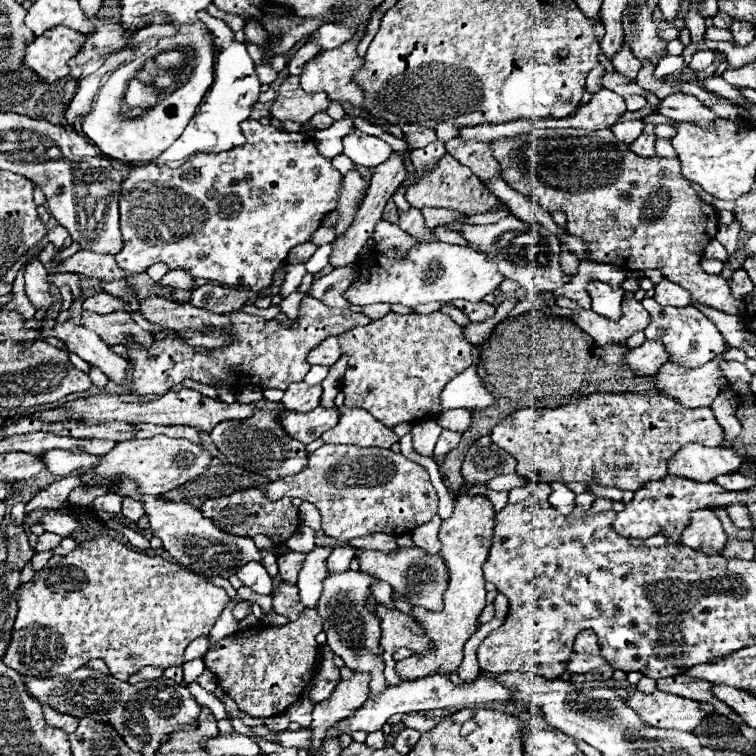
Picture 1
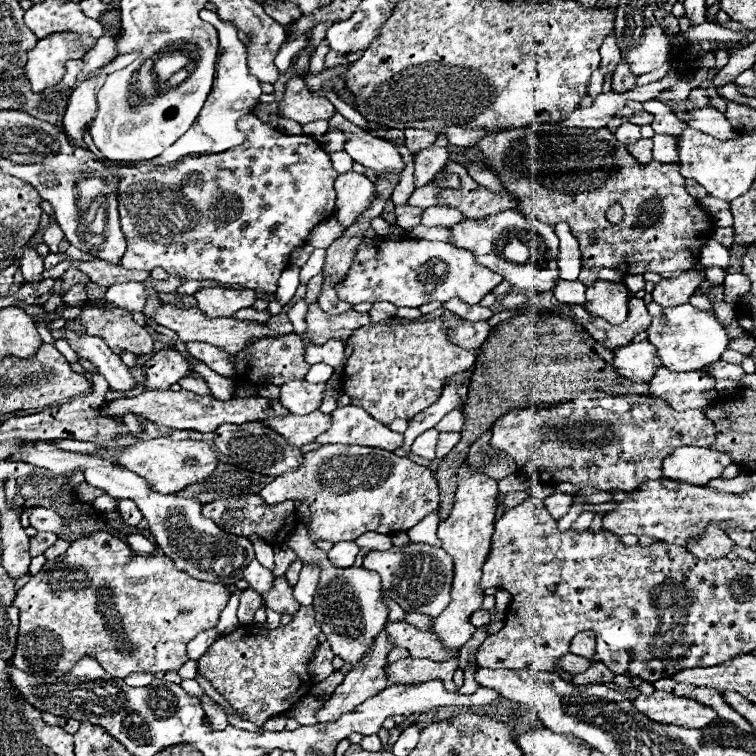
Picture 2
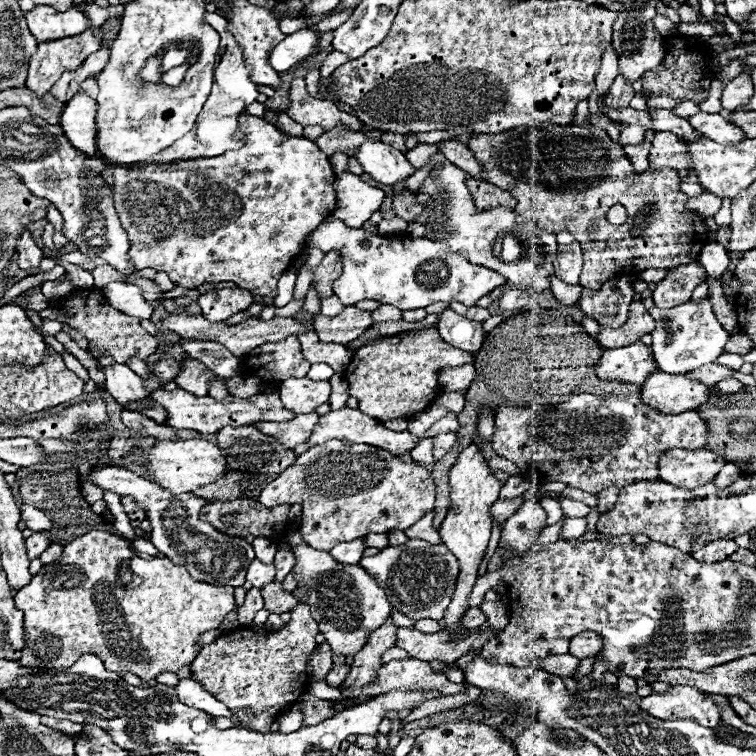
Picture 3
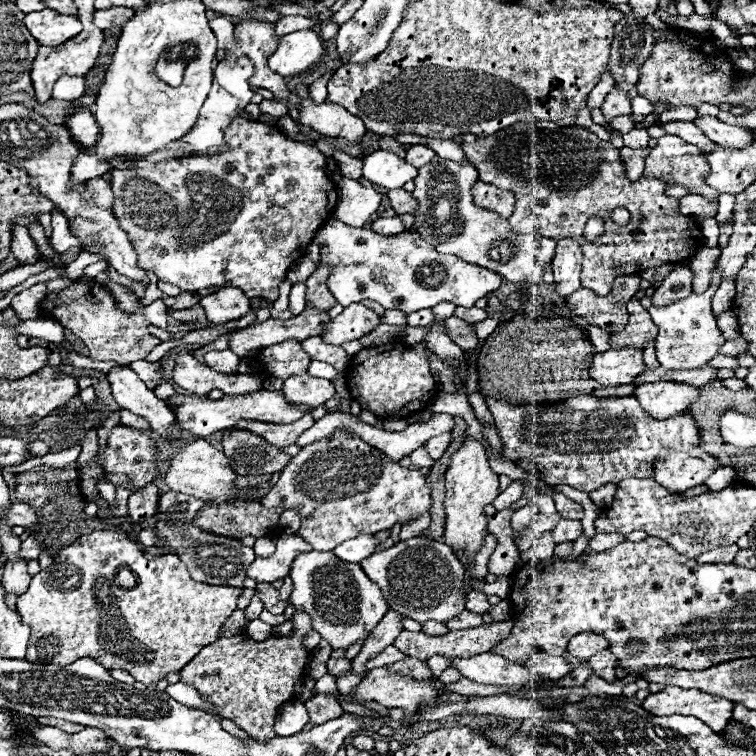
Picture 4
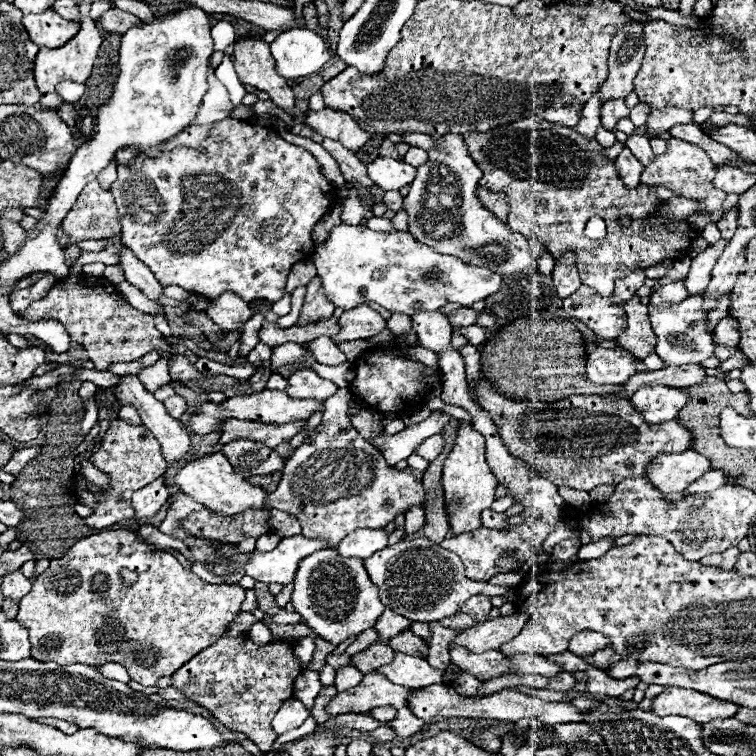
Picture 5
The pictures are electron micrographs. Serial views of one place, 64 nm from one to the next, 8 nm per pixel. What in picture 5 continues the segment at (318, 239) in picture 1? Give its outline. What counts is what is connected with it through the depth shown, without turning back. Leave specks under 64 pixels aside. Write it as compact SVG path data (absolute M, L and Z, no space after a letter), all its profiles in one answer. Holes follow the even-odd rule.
M340 224L332 228L330 236L318 244L312 262L316 266L316 272L322 280L322 288L326 298L342 310L356 308L358 304L376 302L384 306L390 312L402 312L408 316L414 316L418 312L428 310L440 310L448 302L458 302L462 306L472 306L478 300L484 300L498 292L502 278L486 268L470 266L458 260L456 256L444 256L436 252L436 244L422 244L416 242L408 232L376 232L366 226L346 226Z

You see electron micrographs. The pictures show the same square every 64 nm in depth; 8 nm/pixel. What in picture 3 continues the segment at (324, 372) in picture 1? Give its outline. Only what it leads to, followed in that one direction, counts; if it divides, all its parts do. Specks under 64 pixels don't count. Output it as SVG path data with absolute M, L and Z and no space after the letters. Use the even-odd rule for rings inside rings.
M324 362L312 364L312 368L308 370L308 378L310 380L330 380L332 376L334 376L334 370L328 364L324 364Z

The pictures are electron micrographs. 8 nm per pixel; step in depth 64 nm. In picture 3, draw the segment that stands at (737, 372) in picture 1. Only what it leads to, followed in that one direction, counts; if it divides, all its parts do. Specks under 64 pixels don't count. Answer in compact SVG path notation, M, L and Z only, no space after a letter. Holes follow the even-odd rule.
M706 364L702 368L696 368L694 372L688 372L686 376L690 376L692 380L698 380L700 384L718 384L720 380L728 378L734 370L726 368L726 366L720 366L720 364Z

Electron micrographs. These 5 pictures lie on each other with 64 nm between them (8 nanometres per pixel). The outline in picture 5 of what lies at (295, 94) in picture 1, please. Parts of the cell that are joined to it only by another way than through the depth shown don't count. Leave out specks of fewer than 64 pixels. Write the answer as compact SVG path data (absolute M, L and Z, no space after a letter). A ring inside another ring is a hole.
M324 108L320 112L308 112L306 122L324 138L336 140L340 142L344 148L358 152L370 138L372 134L362 130L352 116L344 114L344 112L336 112L330 108Z

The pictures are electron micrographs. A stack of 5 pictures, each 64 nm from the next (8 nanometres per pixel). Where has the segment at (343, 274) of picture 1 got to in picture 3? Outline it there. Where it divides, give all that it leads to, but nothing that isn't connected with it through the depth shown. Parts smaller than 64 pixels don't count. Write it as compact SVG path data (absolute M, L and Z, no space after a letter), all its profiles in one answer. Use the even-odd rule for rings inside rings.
M336 296L324 298L324 300L320 302L320 308L322 308L322 314L326 314L326 316L336 316L338 312L344 310L344 306L340 304L340 300L338 300Z

